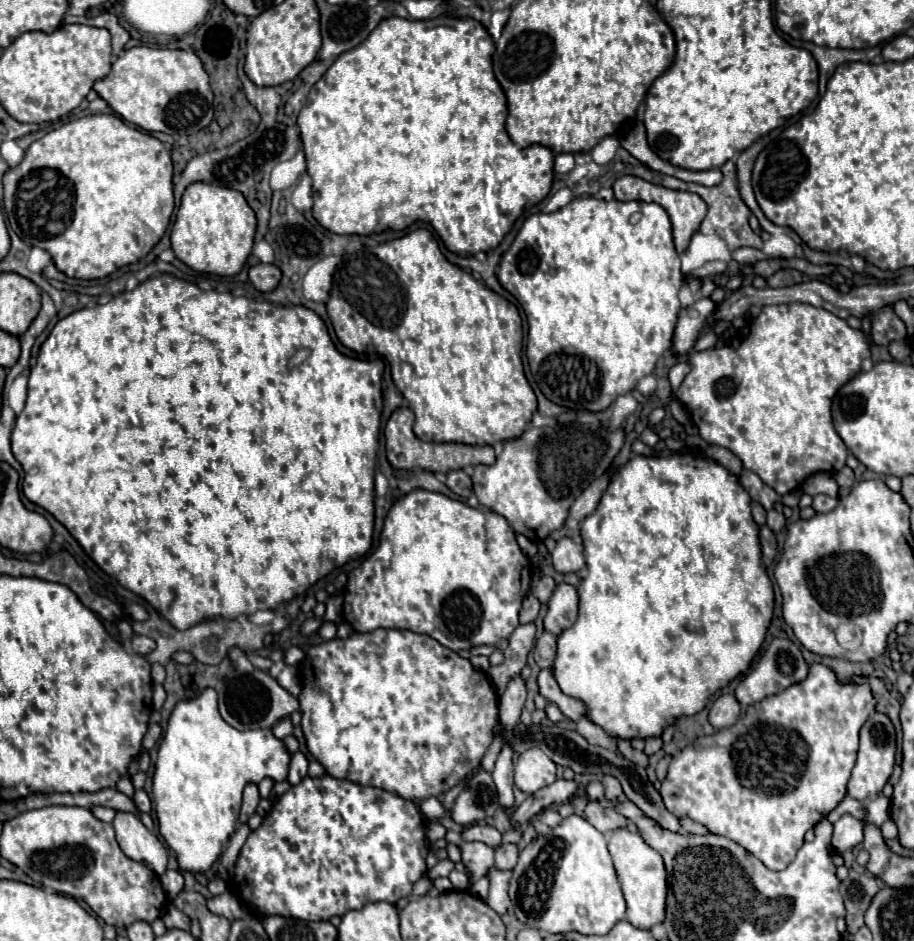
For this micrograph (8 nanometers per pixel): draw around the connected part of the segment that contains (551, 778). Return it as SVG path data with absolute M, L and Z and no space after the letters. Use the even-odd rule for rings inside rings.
M538 747L520 753L514 767L514 783L524 793L536 793L538 789L556 781L556 763Z

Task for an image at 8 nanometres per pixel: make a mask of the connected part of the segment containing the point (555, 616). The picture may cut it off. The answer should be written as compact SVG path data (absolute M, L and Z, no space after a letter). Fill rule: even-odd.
M560 583L548 601L544 629L552 631L554 635L560 635L576 621L576 615L578 615L578 593L572 585Z

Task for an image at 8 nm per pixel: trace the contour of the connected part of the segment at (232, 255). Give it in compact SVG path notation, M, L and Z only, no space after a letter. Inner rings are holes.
M198 181L188 185L182 195L170 241L174 255L194 271L236 275L252 253L254 233L256 215L240 191Z

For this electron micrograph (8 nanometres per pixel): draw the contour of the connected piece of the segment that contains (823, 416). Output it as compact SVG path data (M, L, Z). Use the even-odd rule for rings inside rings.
M790 303L790 305L764 305L762 307L762 313L752 319L740 333L738 337L734 339L734 343L730 345L724 345L720 349L706 349L706 351L696 351L690 355L690 373L684 377L682 385L674 391L676 399L680 403L684 403L690 413L692 413L692 419L694 423L698 425L698 431L700 431L700 437L708 443L708 445L720 445L720 447L726 447L730 449L732 453L736 453L744 467L754 471L766 485L770 485L772 489L776 489L776 493L780 495L786 495L790 493L792 489L796 489L808 475L812 473L818 473L818 471L840 471L844 465L846 465L846 455L848 455L848 449L844 445L844 441L836 435L836 429L832 425L832 415L830 415L830 407L832 407L832 397L836 395L836 391L854 375L862 369L862 361L870 357L870 343L868 343L868 337L862 329L852 329L844 319L840 319L838 315L822 309L822 307L814 307L814 305L808 305L808 303Z

